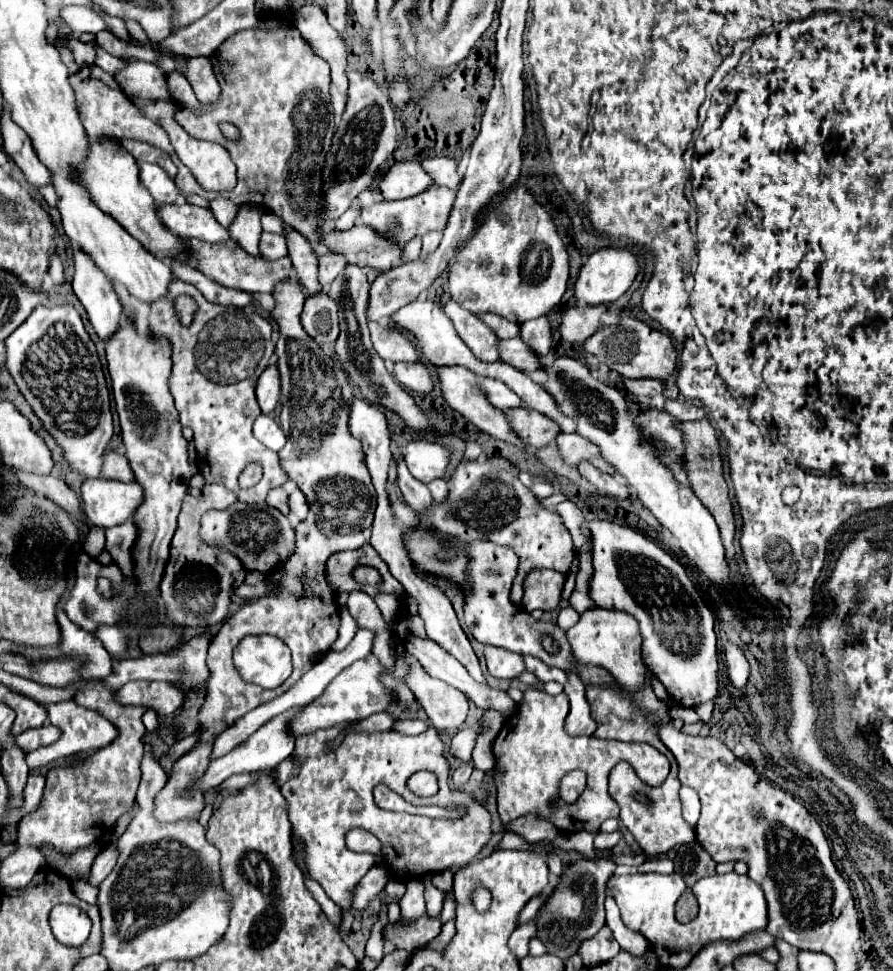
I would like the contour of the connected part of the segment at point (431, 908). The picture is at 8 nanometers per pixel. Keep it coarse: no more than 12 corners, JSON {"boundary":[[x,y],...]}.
{"boundary":[[431,875],[421,877],[425,885],[427,913],[439,915],[443,893],[431,881]]}

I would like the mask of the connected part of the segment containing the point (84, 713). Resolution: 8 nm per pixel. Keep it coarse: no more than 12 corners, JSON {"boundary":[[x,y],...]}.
{"boundary":[[75,701],[45,705],[61,737],[27,755],[31,771],[97,751],[117,729]]}

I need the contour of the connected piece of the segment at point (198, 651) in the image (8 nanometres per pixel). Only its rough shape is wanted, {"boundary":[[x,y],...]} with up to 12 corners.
{"boundary":[[209,633],[193,637],[175,655],[113,661],[109,689],[129,681],[169,681],[199,689]]}

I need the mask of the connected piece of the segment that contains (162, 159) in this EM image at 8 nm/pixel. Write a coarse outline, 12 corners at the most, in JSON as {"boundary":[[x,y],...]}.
{"boundary":[[131,139],[121,145],[137,157],[137,161],[157,163],[173,179],[177,167],[169,155],[157,147]]}

